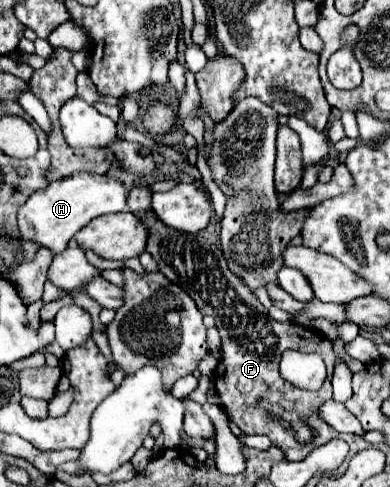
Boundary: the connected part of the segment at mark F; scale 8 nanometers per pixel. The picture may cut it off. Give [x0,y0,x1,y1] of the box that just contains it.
[128,187,374,461]

